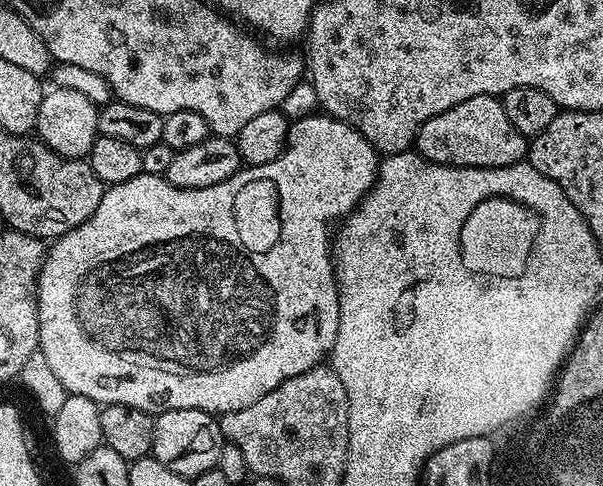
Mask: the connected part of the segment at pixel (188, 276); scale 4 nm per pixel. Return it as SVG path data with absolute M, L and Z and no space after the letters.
M315 114L304 115L297 123L295 121L289 126L287 147L276 160L257 167L245 166L237 171L235 175L218 185L210 185L206 189L182 189L168 182L163 175L145 175L141 173L141 175L134 177L130 181L122 181L118 185L108 187L101 194L100 203L92 210L91 215L79 227L74 227L66 234L61 235L59 239L55 240L47 248L44 263L40 267L40 276L36 278L36 286L34 288L36 318L40 321L38 353L46 359L46 365L50 367L54 377L58 377L58 381L62 383L67 394L90 397L95 403L101 405L110 403L130 405L130 409L144 411L153 417L166 413L170 409L202 409L213 417L219 417L226 413L234 413L238 409L246 409L246 405L254 405L254 401L258 401L258 397L266 397L266 393L278 389L278 385L282 385L282 381L290 381L290 377L298 377L298 373L306 373L312 367L319 367L329 358L334 345L334 337L338 333L338 293L336 292L333 243L334 225L339 224L351 211L355 211L360 206L360 201L364 198L364 194L376 184L376 173L380 169L381 156L376 148L370 145L370 141L366 141L366 137L362 137L350 125L338 121L333 115Z

